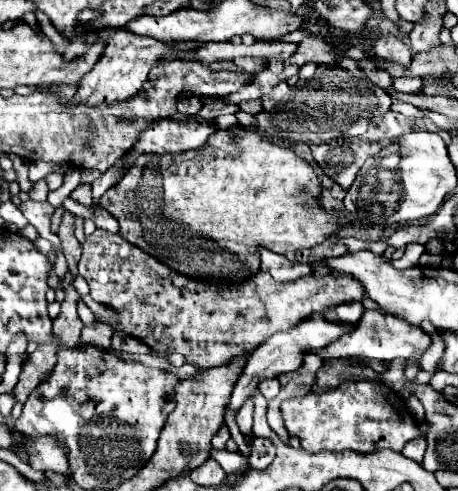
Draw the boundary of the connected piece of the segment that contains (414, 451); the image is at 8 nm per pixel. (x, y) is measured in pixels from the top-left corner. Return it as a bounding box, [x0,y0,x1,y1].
[402,432,426,462]

